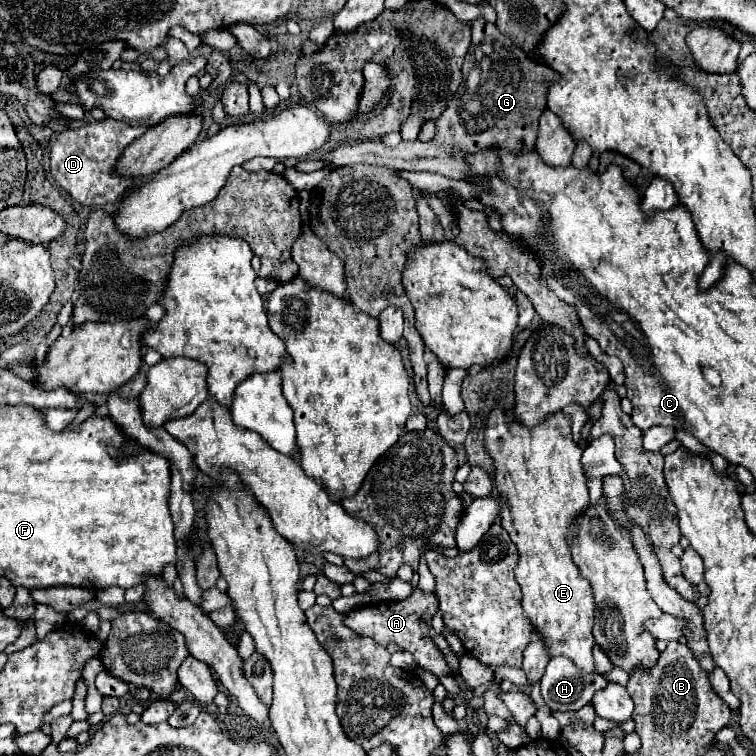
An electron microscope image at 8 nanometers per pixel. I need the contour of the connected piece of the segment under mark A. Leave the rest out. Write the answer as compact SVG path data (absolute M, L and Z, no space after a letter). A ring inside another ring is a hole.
M415 588L413 594L405 600L399 602L381 602L381 604L373 604L373 606L363 606L357 610L349 610L343 616L343 624L347 628L351 628L355 634L359 636L367 636L371 640L375 640L379 646L387 648L387 644L397 644L401 650L407 650L413 654L415 662L423 668L433 672L435 676L451 676L449 666L445 664L445 658L441 654L441 650L435 646L435 642L427 636L423 636L421 632L421 621L431 622L439 609L439 601L434 593L424 593Z

